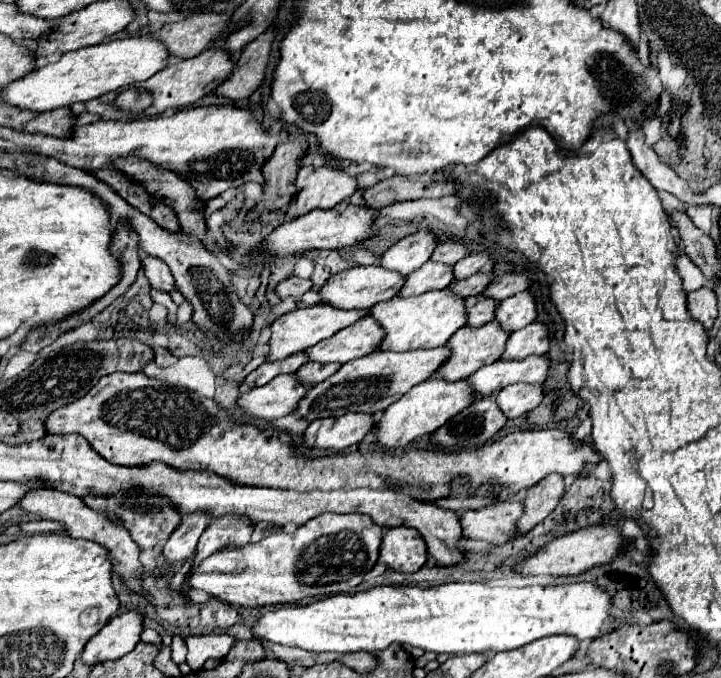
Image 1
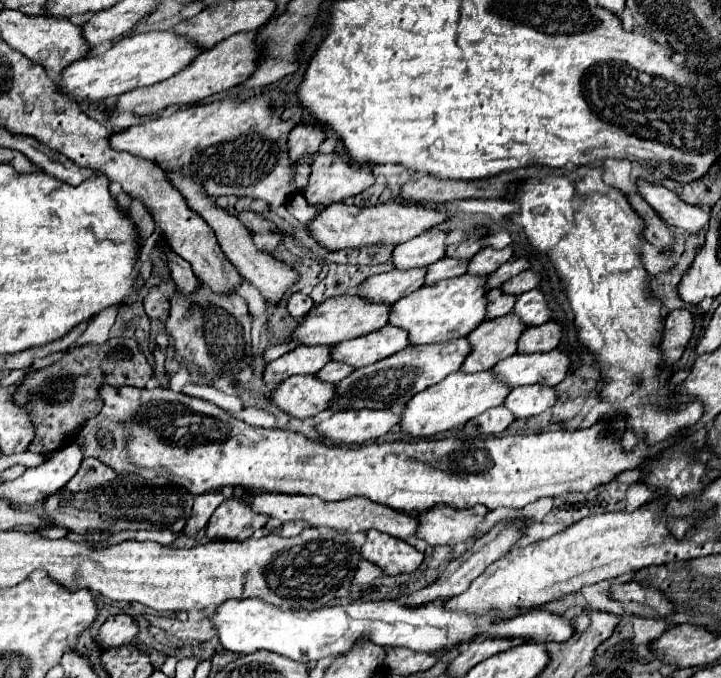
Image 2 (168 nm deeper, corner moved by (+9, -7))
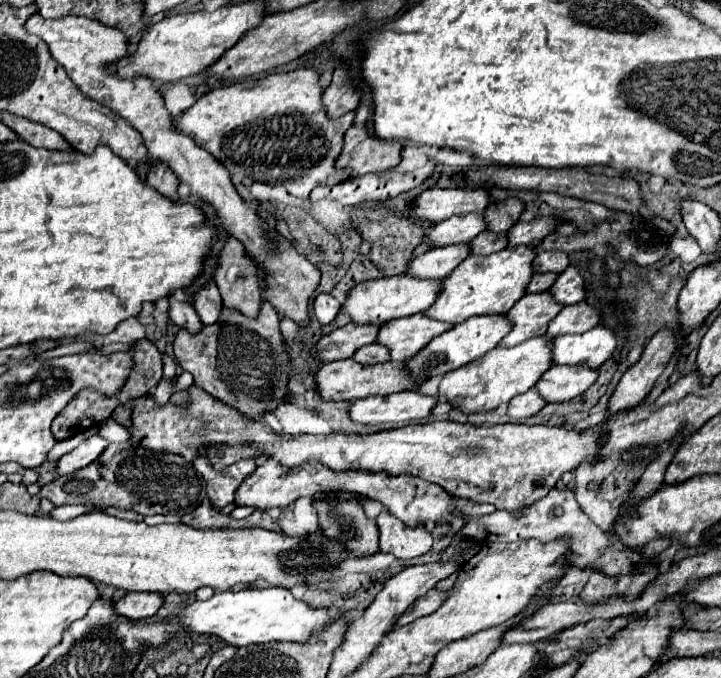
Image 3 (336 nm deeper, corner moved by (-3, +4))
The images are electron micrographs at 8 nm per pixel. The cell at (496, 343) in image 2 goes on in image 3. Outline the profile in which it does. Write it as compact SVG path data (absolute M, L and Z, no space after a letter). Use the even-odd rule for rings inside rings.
M550 292L522 296L514 304L514 308L508 312L508 318L514 320L514 328L510 330L506 340L500 342L500 346L510 348L510 346L516 346L516 344L532 338L532 336L546 334L548 324L564 308L562 304L558 304L552 298L554 296Z

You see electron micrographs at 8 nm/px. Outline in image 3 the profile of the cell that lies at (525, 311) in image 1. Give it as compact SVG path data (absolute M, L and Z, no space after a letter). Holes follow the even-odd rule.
M568 266L560 274L560 278L556 280L556 284L550 288L550 292L564 306L566 304L582 302L586 298L586 290L584 290L584 278L582 278L580 270L574 268L574 266Z

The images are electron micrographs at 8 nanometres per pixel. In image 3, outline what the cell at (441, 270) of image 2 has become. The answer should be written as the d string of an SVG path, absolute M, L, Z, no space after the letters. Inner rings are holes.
M484 230L480 236L476 236L476 240L470 242L472 246L472 254L492 254L492 252L500 252L508 246L508 232L490 232Z

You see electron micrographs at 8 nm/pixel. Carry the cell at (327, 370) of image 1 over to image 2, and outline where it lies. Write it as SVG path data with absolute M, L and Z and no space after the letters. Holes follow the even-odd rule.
M330 361L330 363L326 363L326 367L322 367L322 369L316 373L316 379L326 381L326 383L338 383L338 381L344 379L346 375L350 375L350 371L352 371L352 367L348 367L346 363Z

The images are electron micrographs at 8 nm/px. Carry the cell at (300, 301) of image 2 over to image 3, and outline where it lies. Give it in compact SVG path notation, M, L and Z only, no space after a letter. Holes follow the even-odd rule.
M318 294L314 298L314 314L320 320L320 324L332 324L340 314L340 308L342 304L330 294Z

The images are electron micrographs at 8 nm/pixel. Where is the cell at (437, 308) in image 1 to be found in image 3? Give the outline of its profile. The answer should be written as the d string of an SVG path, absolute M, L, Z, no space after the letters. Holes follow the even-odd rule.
M514 246L488 256L468 256L468 260L464 260L448 278L444 278L444 292L440 292L440 300L428 308L428 316L450 324L460 324L470 316L506 314L526 294L534 274L534 258L536 252L528 246Z

